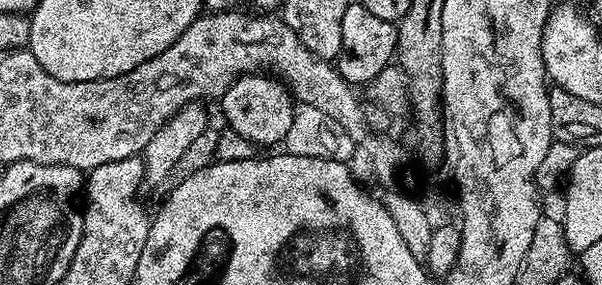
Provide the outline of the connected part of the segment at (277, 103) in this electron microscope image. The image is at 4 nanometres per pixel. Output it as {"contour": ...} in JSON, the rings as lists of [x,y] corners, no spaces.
{"contour":[[[268,74],[240,76],[224,91],[224,95],[219,97],[218,104],[224,111],[223,123],[227,127],[238,130],[238,134],[242,134],[242,138],[246,138],[251,144],[257,146],[263,146],[263,144],[283,145],[286,130],[290,130],[290,122],[294,118],[292,93],[279,79]]]}

